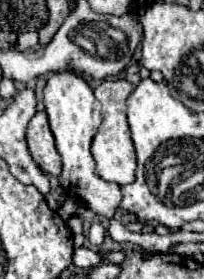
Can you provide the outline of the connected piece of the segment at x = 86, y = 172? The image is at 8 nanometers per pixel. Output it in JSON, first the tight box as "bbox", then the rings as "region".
{"bbox":[44,72,120,218],"region":[[[58,72],[46,82],[44,106],[58,154],[62,158],[62,174],[58,176],[60,188],[66,192],[66,196],[76,198],[96,214],[112,218],[120,204],[120,186],[106,182],[94,174],[94,158],[90,154],[90,144],[102,124],[102,110],[100,102],[94,98],[92,88],[74,72]]]}

